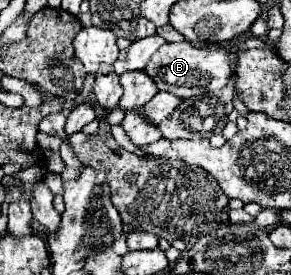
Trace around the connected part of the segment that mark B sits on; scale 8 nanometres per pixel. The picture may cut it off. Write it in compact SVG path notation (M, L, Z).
M178 42L178 44L164 44L146 64L144 72L154 80L158 90L176 94L178 98L192 98L196 94L206 94L220 90L228 84L230 78L230 60L228 54L222 48L206 46L196 48L190 42Z

